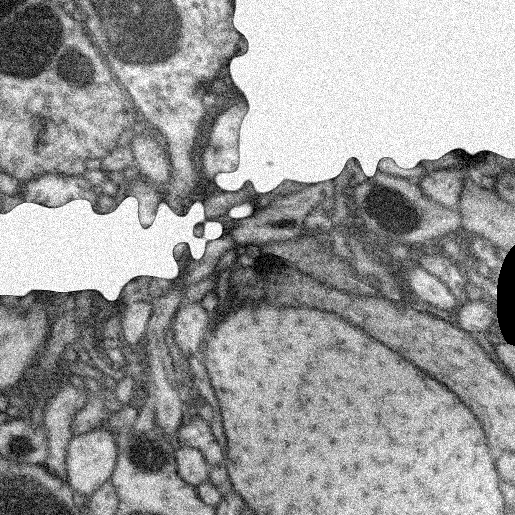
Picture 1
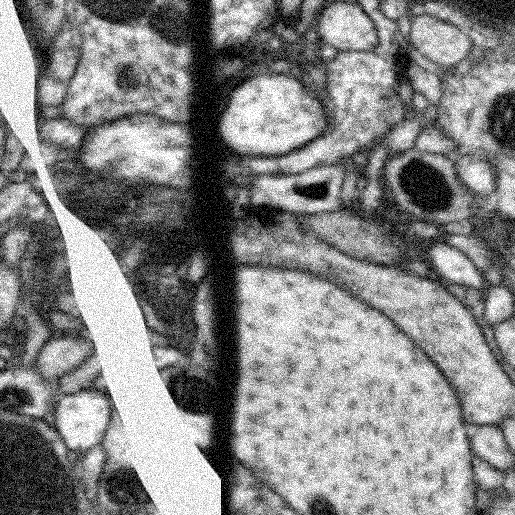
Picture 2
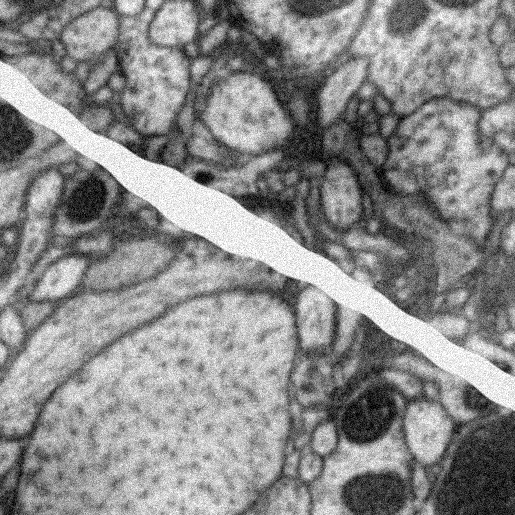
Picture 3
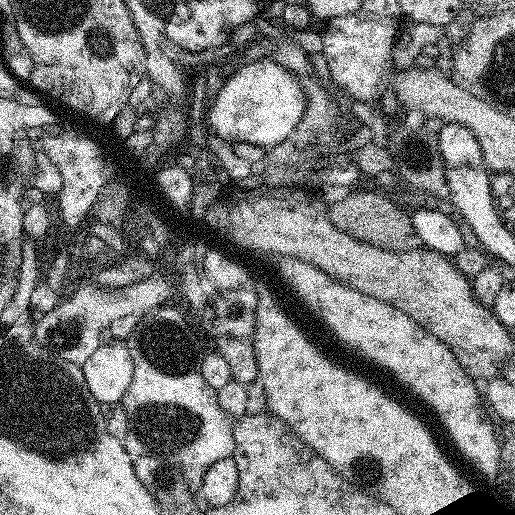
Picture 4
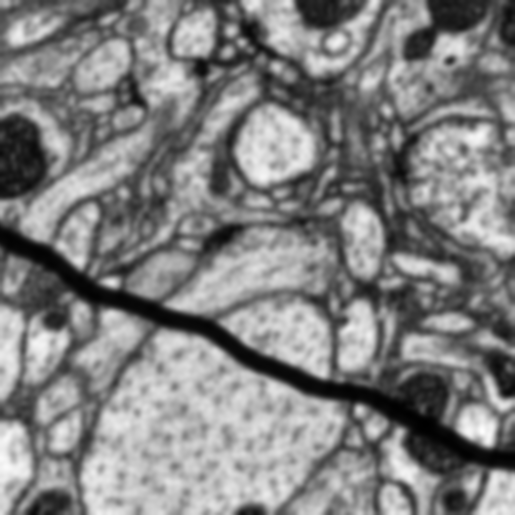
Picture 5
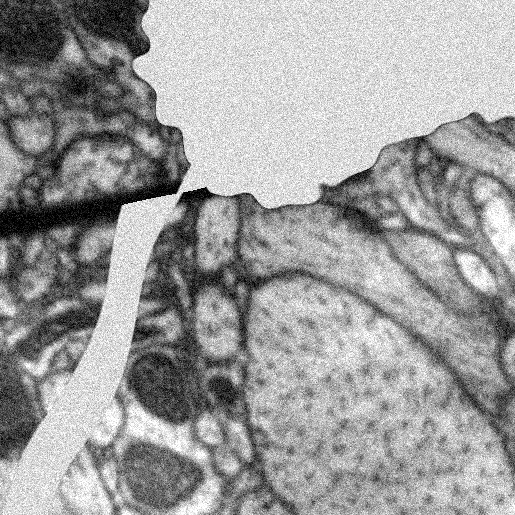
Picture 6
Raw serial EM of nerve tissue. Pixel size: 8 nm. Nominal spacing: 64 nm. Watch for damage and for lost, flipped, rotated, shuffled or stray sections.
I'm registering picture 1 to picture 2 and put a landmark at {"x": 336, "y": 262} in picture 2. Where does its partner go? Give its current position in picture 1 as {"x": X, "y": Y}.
{"x": 336, "y": 299}

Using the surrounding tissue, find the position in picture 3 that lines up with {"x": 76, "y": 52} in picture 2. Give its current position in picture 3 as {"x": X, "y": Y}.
{"x": 499, "y": 35}

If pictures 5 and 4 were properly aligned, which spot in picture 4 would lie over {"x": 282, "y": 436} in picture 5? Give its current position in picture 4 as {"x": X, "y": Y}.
{"x": 334, "y": 390}

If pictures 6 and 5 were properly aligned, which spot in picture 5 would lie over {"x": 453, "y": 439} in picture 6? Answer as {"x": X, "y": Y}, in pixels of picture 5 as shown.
{"x": 151, "y": 408}

